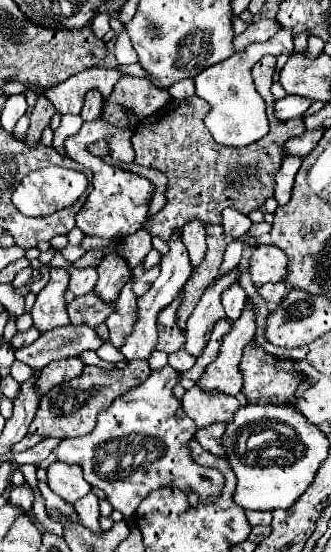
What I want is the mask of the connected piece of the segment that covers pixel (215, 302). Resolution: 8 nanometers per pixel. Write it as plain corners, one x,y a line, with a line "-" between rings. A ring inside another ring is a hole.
240,266
232,268
228,274
220,276
218,280
214,280
204,296
200,298
196,310
192,312
188,324
186,324
186,350
192,354
192,356
200,356
206,342
210,340
210,332
214,328
214,324
218,320
224,320
226,318
226,312
222,308
222,302
220,302
220,296
226,288
230,288
234,282
238,282
240,278

